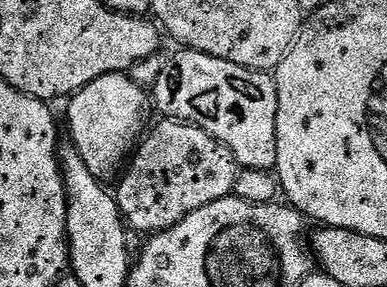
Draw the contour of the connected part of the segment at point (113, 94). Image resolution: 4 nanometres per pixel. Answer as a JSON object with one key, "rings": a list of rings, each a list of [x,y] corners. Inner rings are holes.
{"rings":[[[120,73],[97,77],[97,81],[70,96],[67,105],[67,123],[71,126],[69,139],[77,153],[81,153],[81,161],[89,165],[89,173],[101,181],[107,181],[110,175],[118,176],[148,130],[147,118],[151,111],[153,115],[152,96],[134,82],[130,74]]]}

